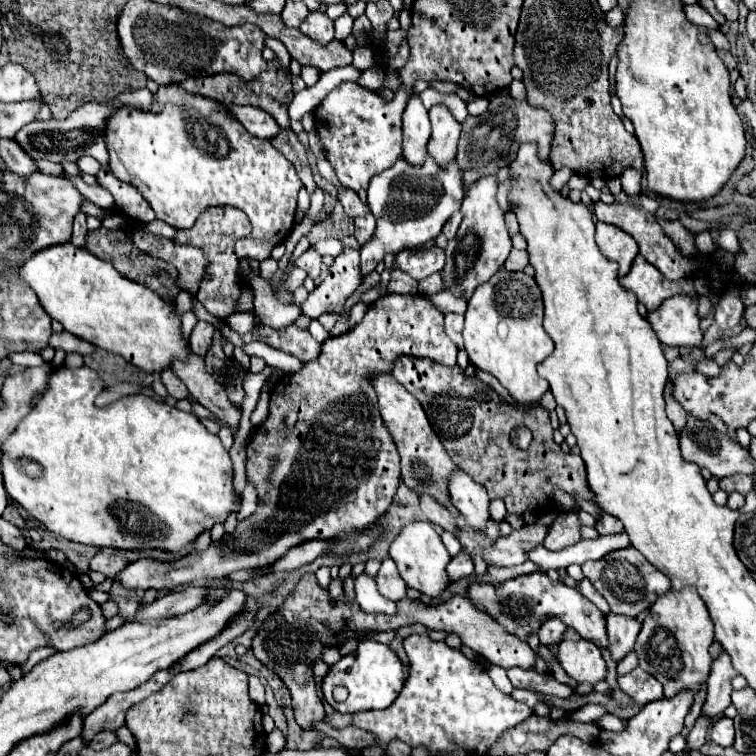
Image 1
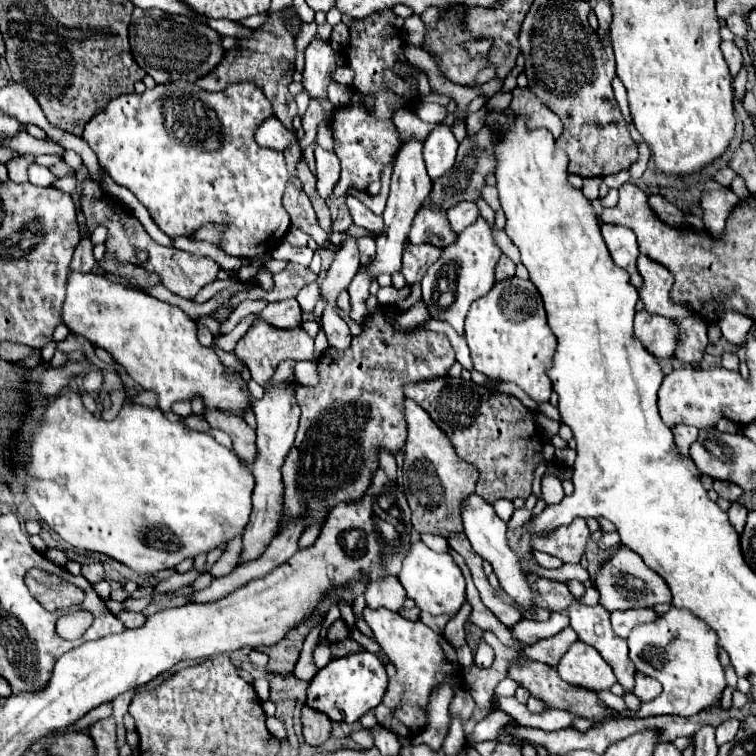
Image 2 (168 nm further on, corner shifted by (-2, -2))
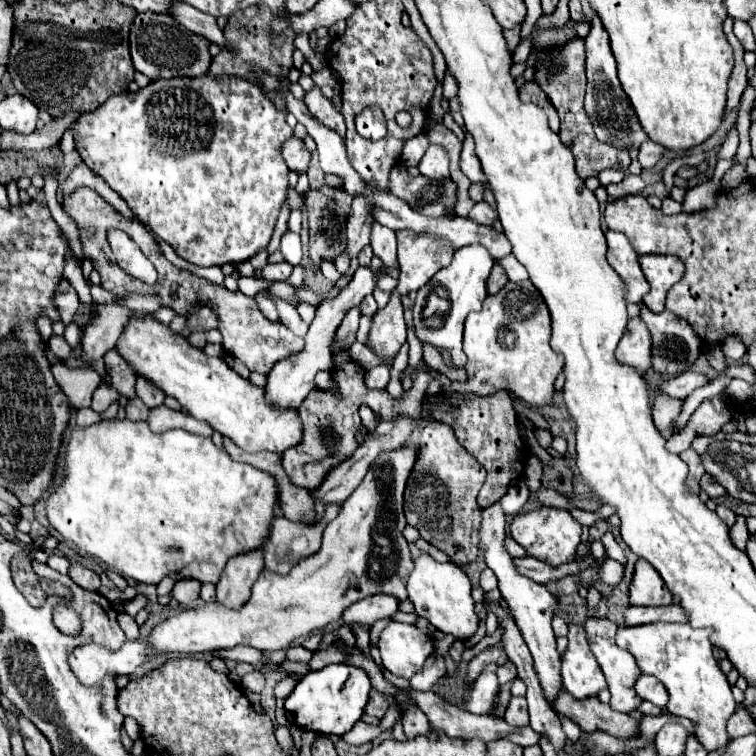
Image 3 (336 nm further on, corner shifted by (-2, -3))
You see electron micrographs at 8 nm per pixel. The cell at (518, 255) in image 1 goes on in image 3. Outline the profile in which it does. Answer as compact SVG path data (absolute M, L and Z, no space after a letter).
M496 264L496 266L492 268L492 272L490 272L490 276L488 276L488 282L486 282L486 286L488 286L488 294L496 294L506 282L508 282L506 272L502 270L502 266Z

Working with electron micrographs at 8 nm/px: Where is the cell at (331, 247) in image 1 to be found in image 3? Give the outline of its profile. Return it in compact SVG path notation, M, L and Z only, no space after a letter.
M286 230L284 236L282 236L282 242L280 242L280 250L282 250L282 254L284 254L284 258L286 258L288 264L292 264L292 266L300 264L300 260L302 260L300 234Z

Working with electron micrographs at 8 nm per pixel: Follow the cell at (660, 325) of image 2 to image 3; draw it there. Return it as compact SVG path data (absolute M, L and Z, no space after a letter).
M630 318L624 338L618 342L616 360L638 372L650 370L650 332L640 318Z

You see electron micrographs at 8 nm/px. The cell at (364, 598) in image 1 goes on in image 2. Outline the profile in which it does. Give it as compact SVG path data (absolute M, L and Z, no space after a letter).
M364 607L362 617L368 623L368 627L372 629L382 651L396 665L396 677L390 679L390 691L384 695L382 703L374 709L378 725L386 727L388 731L394 731L398 737L414 737L414 735L422 733L428 725L430 695L436 687L440 687L444 683L454 685L452 687L454 697L450 701L450 721L454 717L458 717L462 723L468 723L472 719L478 705L472 699L472 695L460 685L462 665L458 663L456 649L442 635L434 633L422 621L414 623L390 609Z

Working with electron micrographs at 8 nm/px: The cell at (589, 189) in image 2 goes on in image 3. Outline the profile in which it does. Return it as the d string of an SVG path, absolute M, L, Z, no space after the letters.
M605 169L601 171L597 177L601 183L601 186L606 187L609 184L621 182L624 179L624 172L613 169Z

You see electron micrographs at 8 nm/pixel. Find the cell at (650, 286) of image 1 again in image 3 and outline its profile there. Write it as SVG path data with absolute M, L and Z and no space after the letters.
M646 254L646 256L640 256L640 266L652 286L642 302L654 312L662 312L670 286L674 286L684 274L684 264L676 256Z

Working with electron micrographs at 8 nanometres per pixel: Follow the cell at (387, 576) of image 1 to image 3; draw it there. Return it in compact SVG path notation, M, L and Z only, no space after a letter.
M376 594L370 598L364 598L362 602L354 602L342 616L348 626L352 624L366 624L372 626L376 620L392 618L398 610L398 600L390 598L388 594Z

